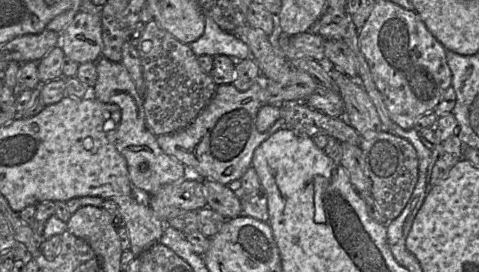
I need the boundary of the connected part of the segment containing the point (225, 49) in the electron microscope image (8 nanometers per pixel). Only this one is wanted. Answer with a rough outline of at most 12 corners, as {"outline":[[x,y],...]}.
{"outline":[[205,18],[202,36],[190,48],[196,56],[251,58],[249,47]]}

